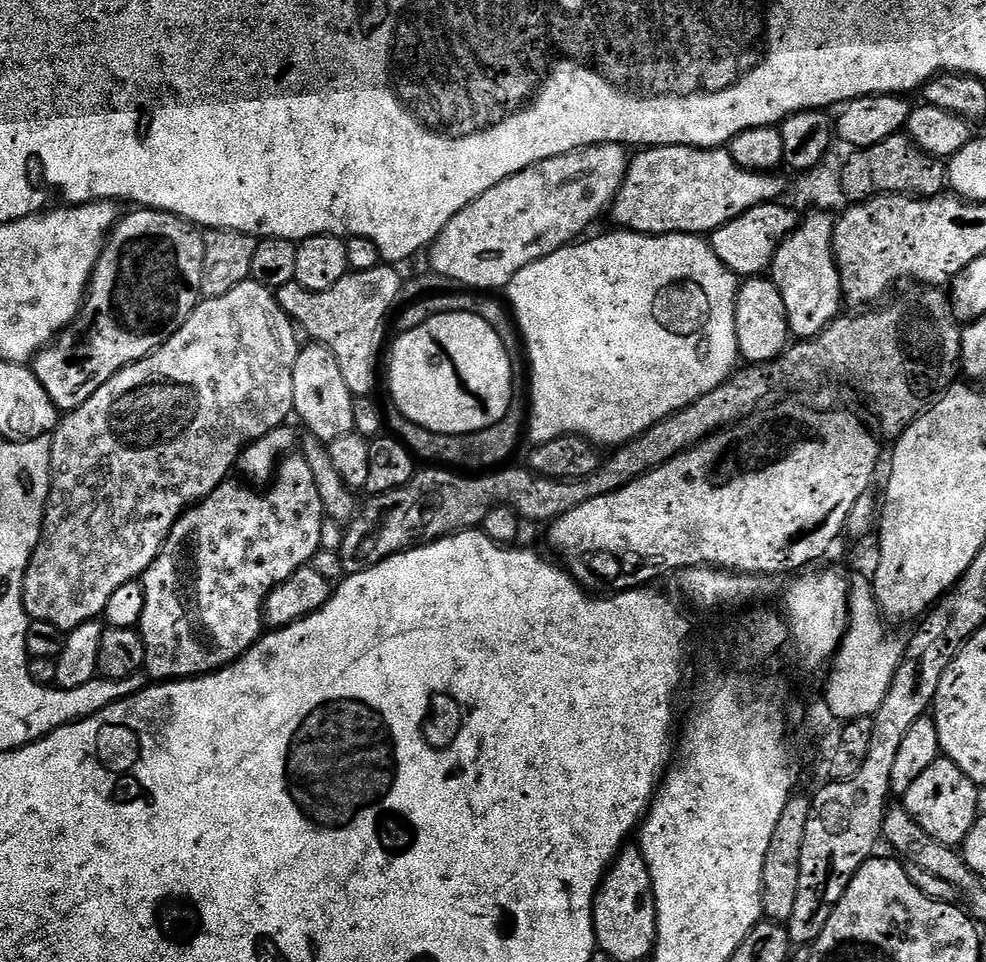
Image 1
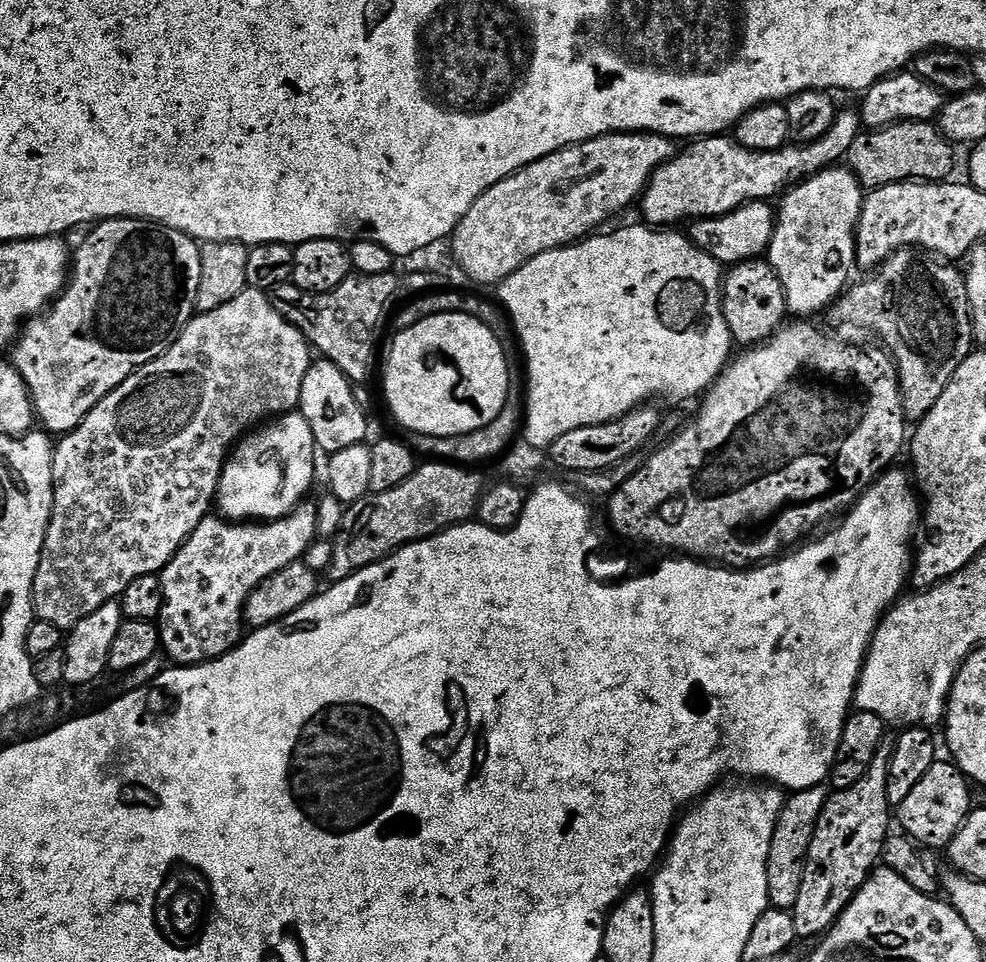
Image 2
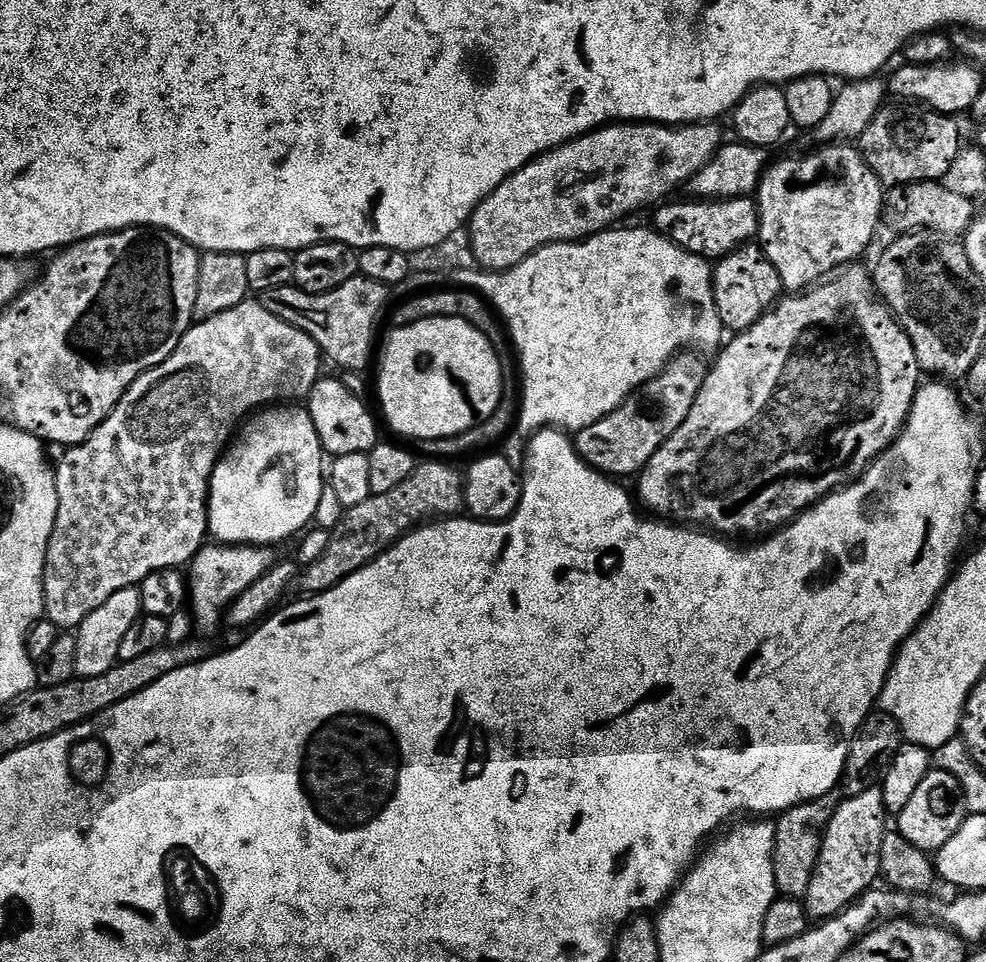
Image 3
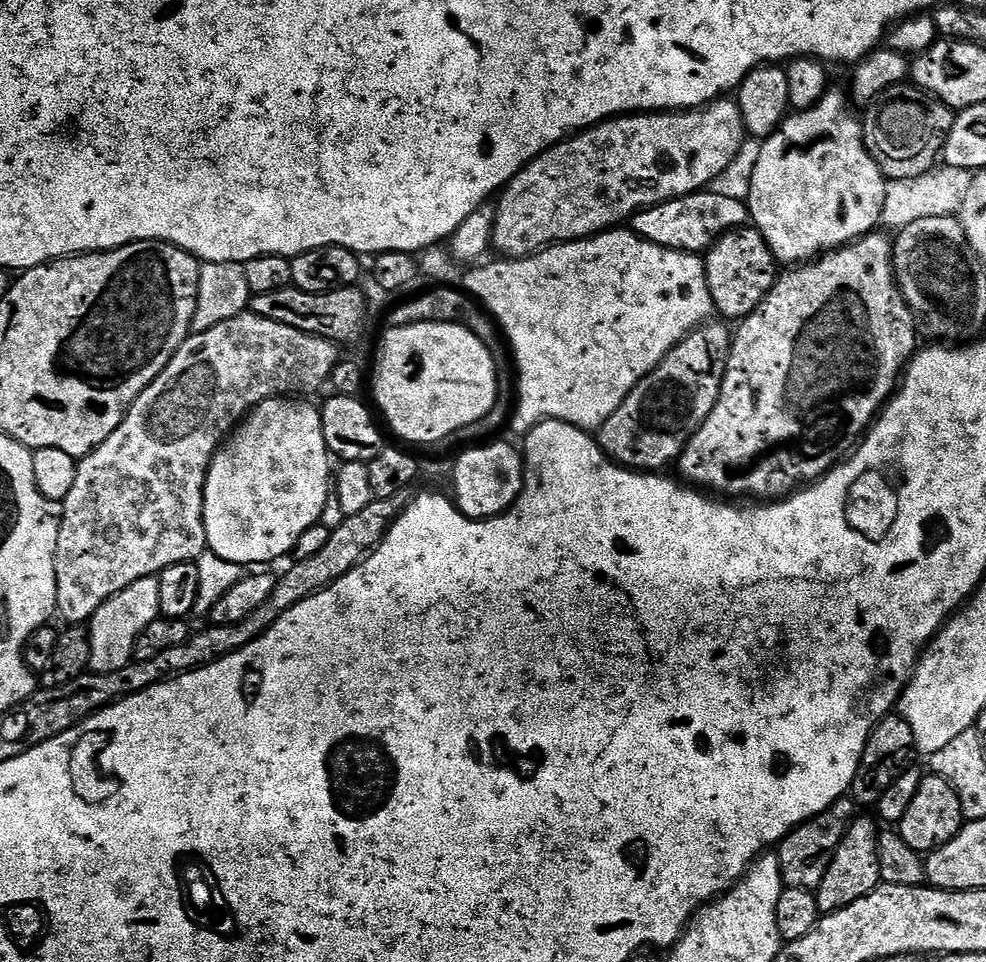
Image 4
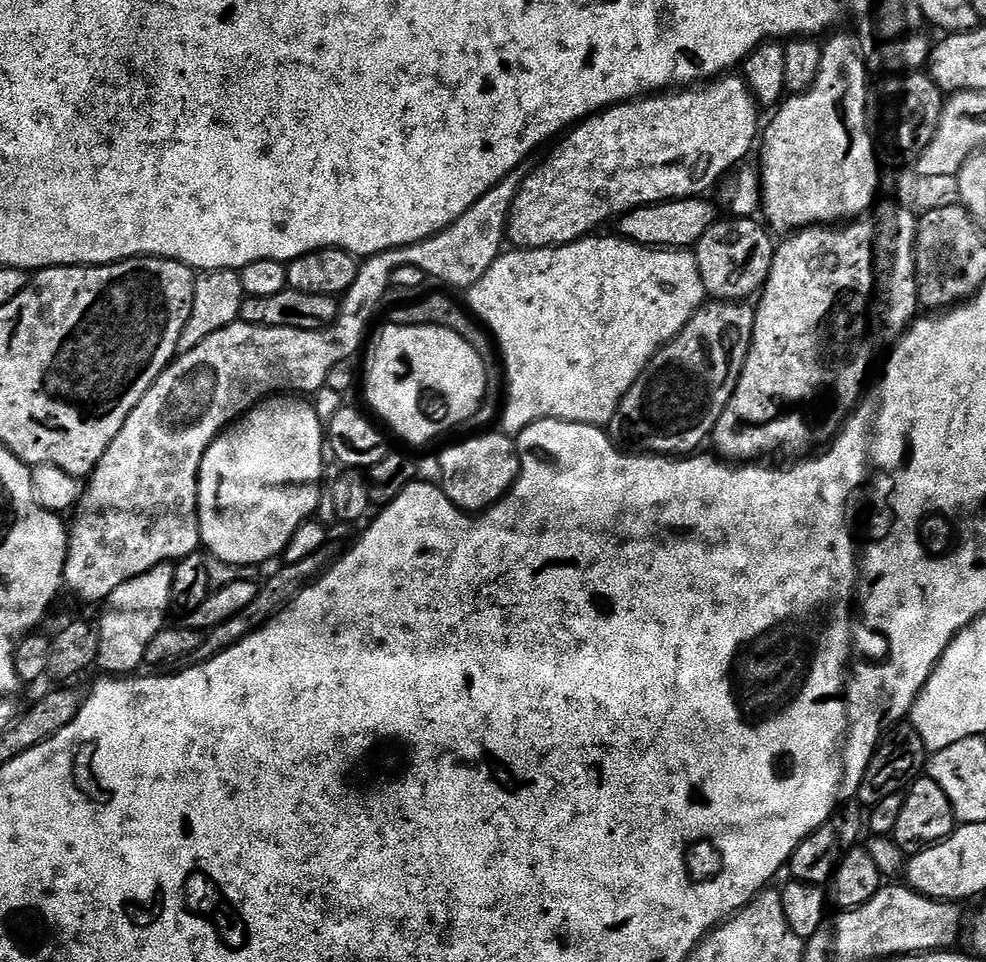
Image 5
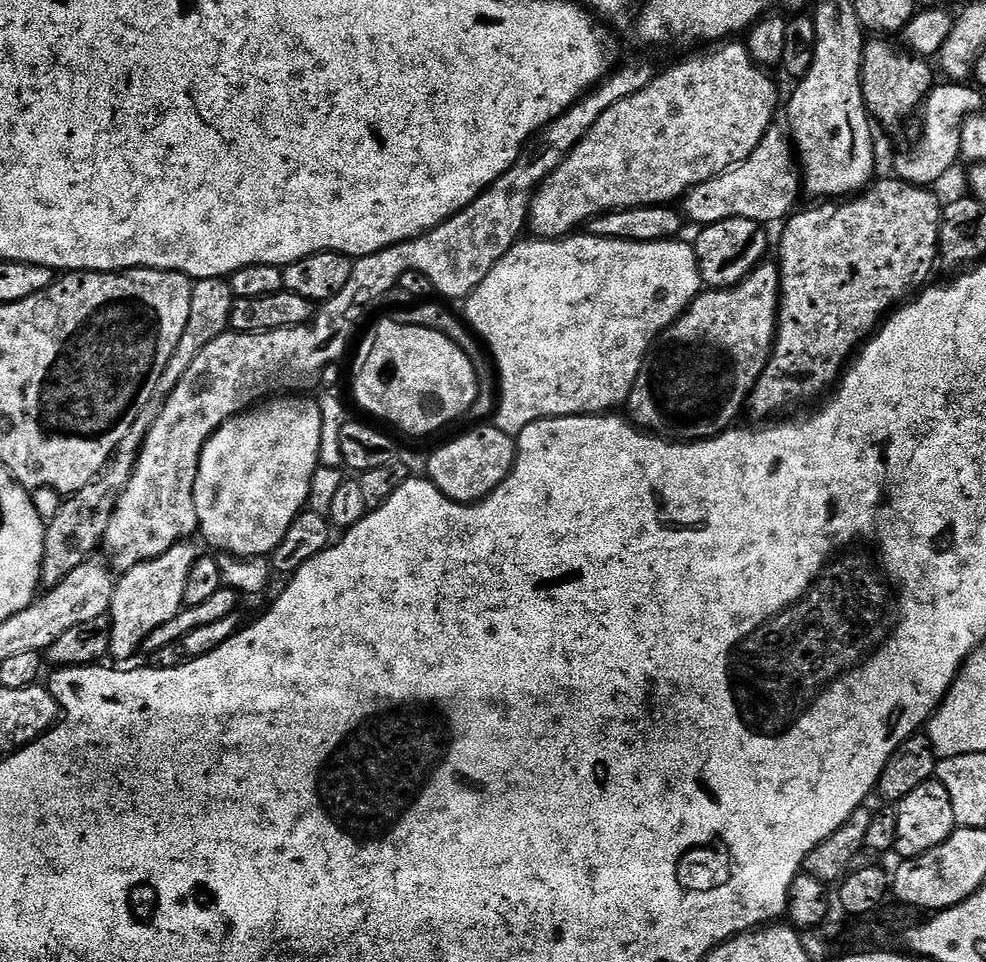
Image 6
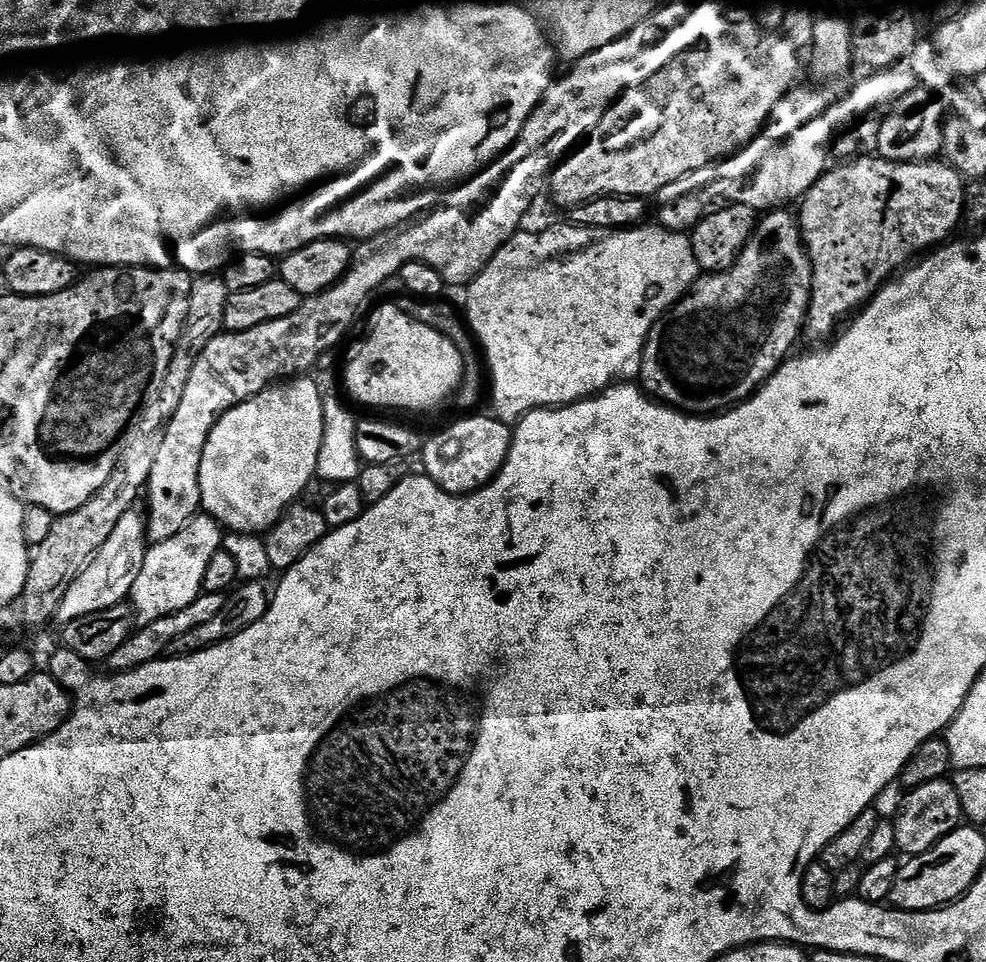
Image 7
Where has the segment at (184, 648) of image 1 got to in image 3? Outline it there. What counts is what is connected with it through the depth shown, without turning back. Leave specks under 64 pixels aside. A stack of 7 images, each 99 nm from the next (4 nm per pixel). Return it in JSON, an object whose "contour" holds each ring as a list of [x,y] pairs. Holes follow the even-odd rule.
{"contour":[[[219,542],[205,543],[204,547],[196,557],[190,561],[190,567],[186,572],[186,596],[190,601],[190,612],[192,608],[192,620],[196,623],[197,633],[212,634],[219,624],[223,625],[226,620],[228,607],[246,590],[246,586],[254,586],[262,574],[266,574],[273,564],[277,563],[273,549],[268,546],[237,546],[234,544],[221,544]]]}

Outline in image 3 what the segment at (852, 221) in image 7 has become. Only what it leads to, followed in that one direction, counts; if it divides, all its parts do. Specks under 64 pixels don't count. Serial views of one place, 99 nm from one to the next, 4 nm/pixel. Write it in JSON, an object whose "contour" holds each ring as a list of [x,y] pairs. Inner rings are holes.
{"contour":[[[860,266],[845,267],[831,278],[799,294],[785,295],[771,312],[767,312],[758,322],[754,322],[754,326],[750,326],[745,332],[735,333],[731,337],[732,341],[729,339],[719,349],[720,357],[707,369],[702,390],[698,390],[698,398],[694,398],[694,406],[690,406],[686,422],[682,422],[682,426],[674,430],[674,434],[661,446],[658,454],[654,454],[654,458],[650,458],[643,472],[639,473],[638,500],[649,513],[667,518],[681,526],[703,526],[724,538],[736,538],[732,537],[736,535],[764,538],[783,528],[785,524],[791,524],[807,508],[812,508],[831,492],[845,487],[850,480],[848,467],[851,464],[851,475],[853,477],[862,475],[868,469],[868,465],[877,460],[900,436],[900,431],[908,420],[916,392],[922,383],[918,354],[914,350],[914,342],[910,342],[906,330],[902,330],[888,305],[878,299],[869,269],[867,272],[864,268],[856,267]]]}

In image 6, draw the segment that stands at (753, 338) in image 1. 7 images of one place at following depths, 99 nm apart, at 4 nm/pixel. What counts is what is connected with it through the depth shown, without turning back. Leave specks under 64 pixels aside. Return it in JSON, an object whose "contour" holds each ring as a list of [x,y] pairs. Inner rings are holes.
{"contour":[[[726,218],[722,222],[705,224],[699,229],[700,232],[694,239],[696,250],[696,261],[700,271],[700,279],[709,289],[732,288],[736,284],[741,284],[750,273],[760,264],[765,263],[768,252],[768,232],[769,229],[758,222],[750,222],[750,218]]]}

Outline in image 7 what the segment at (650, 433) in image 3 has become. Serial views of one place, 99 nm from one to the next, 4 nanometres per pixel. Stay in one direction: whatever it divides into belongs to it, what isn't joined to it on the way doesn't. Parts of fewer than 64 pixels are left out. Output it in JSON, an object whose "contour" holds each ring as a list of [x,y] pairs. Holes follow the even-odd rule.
{"contour":[[[773,210],[757,223],[756,229],[748,240],[738,262],[727,268],[725,272],[713,272],[704,274],[697,279],[696,283],[688,289],[688,293],[650,330],[648,341],[644,344],[644,357],[640,359],[640,375],[638,384],[643,391],[647,392],[653,400],[660,401],[670,408],[686,412],[694,416],[711,416],[735,408],[737,404],[743,404],[760,385],[776,373],[777,368],[789,359],[792,347],[796,339],[801,339],[804,331],[804,323],[808,317],[808,307],[812,297],[812,263],[808,257],[808,251],[804,249],[804,239],[800,233],[800,222],[795,215],[792,216],[788,210]]]}

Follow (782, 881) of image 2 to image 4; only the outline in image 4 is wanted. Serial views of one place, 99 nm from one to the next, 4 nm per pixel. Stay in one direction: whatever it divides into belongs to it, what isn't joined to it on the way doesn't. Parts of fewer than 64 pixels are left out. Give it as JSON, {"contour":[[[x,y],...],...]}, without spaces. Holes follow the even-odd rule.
{"contour":[[[835,800],[822,814],[810,818],[806,823],[798,825],[790,834],[786,834],[786,838],[778,845],[776,857],[787,887],[815,890],[820,885],[822,878],[826,878],[826,870],[834,858],[834,850],[838,850],[846,830],[857,815],[856,811],[858,805],[855,800]]]}

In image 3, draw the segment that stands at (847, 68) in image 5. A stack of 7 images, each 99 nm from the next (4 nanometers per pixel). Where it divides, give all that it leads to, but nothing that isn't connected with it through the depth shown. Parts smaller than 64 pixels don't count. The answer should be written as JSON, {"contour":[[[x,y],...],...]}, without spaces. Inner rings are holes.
{"contour":[[[837,142],[813,149],[809,156],[792,156],[777,164],[769,163],[754,193],[756,209],[760,212],[758,243],[774,270],[778,270],[781,285],[792,294],[799,294],[831,277],[837,270],[859,261],[856,259],[871,246],[884,212],[885,185],[872,173],[855,147]]]}

